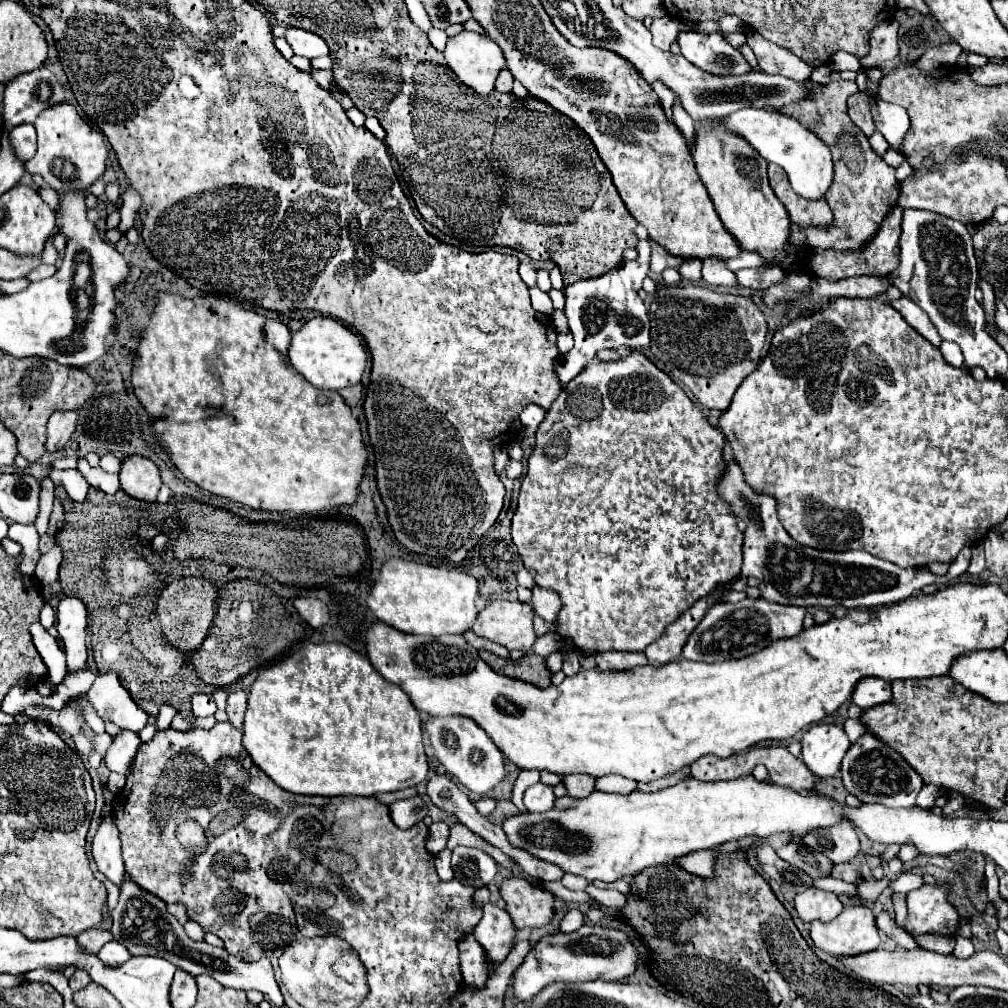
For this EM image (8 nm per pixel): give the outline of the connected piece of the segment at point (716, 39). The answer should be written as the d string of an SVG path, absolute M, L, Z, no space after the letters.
M688 31L678 35L678 43L682 55L696 65L698 69L712 75L744 75L750 73L750 63L742 57L742 53L726 43L720 33L698 33Z

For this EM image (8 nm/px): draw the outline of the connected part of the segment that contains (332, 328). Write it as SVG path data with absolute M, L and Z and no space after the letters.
M312 317L296 333L288 345L288 363L318 389L342 389L360 383L366 369L366 351L356 333L332 317Z

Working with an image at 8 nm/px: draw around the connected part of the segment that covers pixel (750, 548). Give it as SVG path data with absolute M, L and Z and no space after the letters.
M726 457L726 471L718 481L718 495L730 503L736 519L748 523L744 531L744 577L756 577L760 581L762 599L776 601L782 605L844 605L852 607L872 607L872 605L888 605L896 601L904 601L920 591L924 585L944 587L952 579L960 577L971 560L971 548L965 547L958 559L950 565L950 573L938 577L928 567L912 567L900 569L890 561L876 559L866 551L846 551L846 553L830 553L818 551L812 547L798 545L782 527L776 517L776 505L770 495L756 495L744 483L744 475L732 457Z

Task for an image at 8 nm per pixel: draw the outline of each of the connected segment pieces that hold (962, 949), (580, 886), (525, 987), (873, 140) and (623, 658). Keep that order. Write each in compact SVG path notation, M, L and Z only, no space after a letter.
M956 937L956 947L952 951L956 957L970 957L974 953L974 945L970 939L964 937Z
M566 873L566 875L562 877L562 885L564 885L566 889L570 889L570 891L584 891L586 885L590 885L590 883L588 883L584 877L576 877L576 875Z
M582 925L580 929L572 933L552 933L544 935L524 961L518 965L518 969L512 975L512 989L514 997L528 1003L540 987L546 987L554 981L568 981L568 983L582 983L582 981L622 981L624 977L632 975L642 963L642 947L640 939L636 935L628 935L618 929L598 927L598 925Z
M876 131L876 133L874 133L874 135L872 135L868 141L870 141L870 147L874 149L874 153L878 153L880 157L882 157L882 155L884 155L884 153L890 149L888 141L882 137L882 133L880 133L880 131Z
M604 651L596 655L596 665L602 671L608 669L626 671L626 669L648 665L648 657L642 651Z

